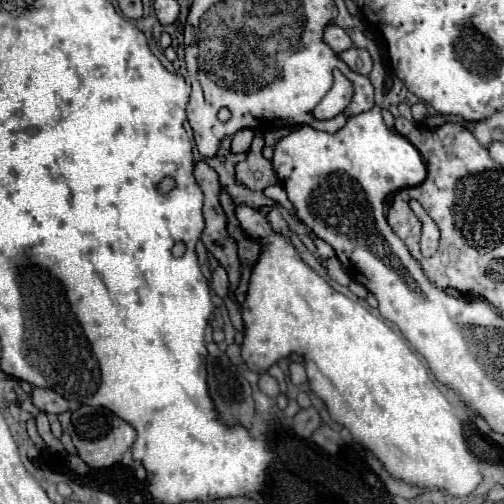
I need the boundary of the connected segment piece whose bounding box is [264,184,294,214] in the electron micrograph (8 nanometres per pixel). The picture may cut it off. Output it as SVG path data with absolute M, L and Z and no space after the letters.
M274 184L274 186L268 186L268 188L264 188L264 196L272 198L274 202L282 204L284 208L288 208L288 210L294 214L294 208L292 208L292 204L288 202L288 198L286 198L286 192L284 192L284 188L282 188L280 184Z

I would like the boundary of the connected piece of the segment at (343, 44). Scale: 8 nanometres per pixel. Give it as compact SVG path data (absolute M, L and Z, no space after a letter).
M336 24L326 26L326 30L324 30L324 40L326 40L326 44L328 44L336 54L342 54L342 52L346 52L348 48L354 46L352 40L350 40L350 36L348 36L340 26L336 26Z

